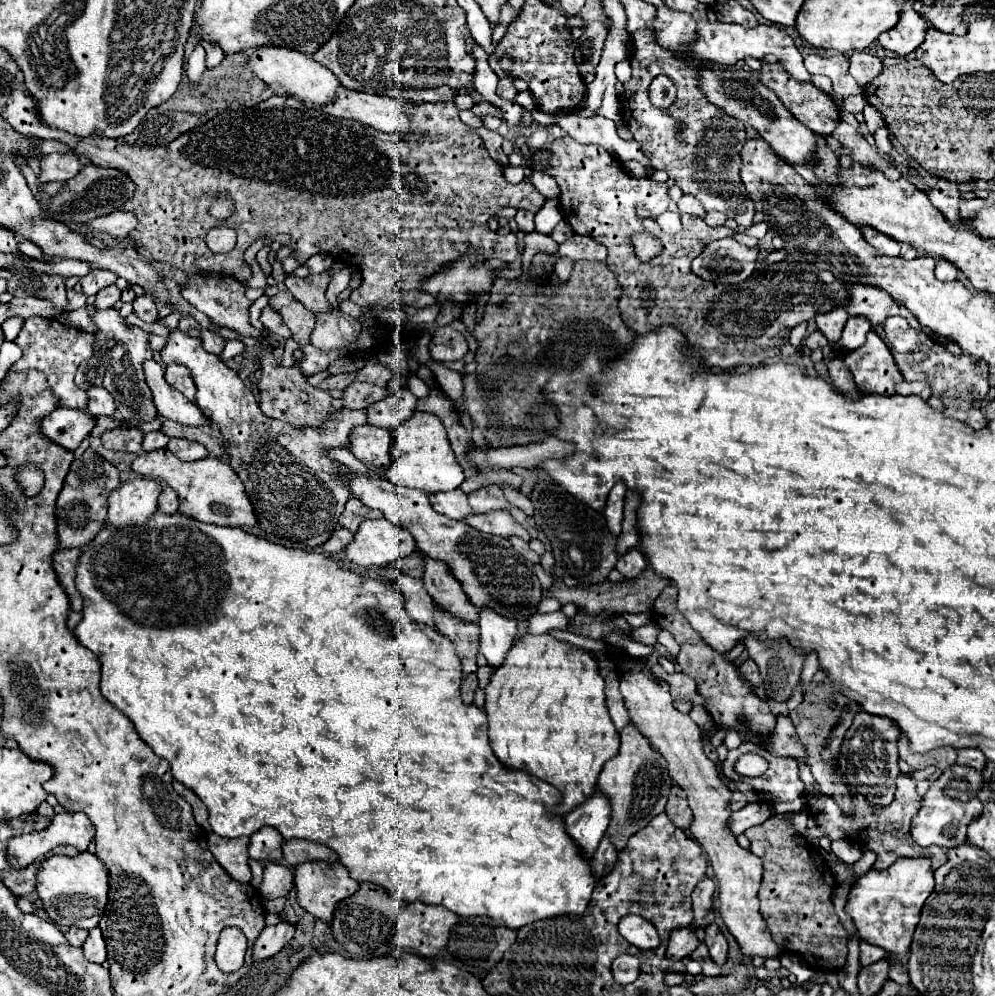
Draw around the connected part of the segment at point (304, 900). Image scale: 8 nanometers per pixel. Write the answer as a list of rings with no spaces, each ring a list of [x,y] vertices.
[[[315,860],[315,862],[303,862],[295,868],[295,888],[297,888],[297,900],[301,908],[313,914],[315,918],[329,922],[333,918],[333,910],[337,902],[355,894],[359,888],[359,882],[349,876],[347,868],[341,862],[317,862]]]

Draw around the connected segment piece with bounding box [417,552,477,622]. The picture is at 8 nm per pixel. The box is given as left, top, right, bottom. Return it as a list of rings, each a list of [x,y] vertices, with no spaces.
[[[417,552],[417,554],[423,558],[425,564],[421,578],[431,598],[451,614],[469,622],[477,622],[477,608],[475,604],[469,602],[463,586],[459,586],[457,578],[451,574],[451,568],[445,562],[427,558],[425,552]]]

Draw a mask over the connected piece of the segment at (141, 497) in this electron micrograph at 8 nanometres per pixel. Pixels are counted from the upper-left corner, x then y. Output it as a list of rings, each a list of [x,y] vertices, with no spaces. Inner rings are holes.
[[[135,478],[121,484],[107,500],[107,522],[115,528],[145,526],[157,512],[157,498],[161,490],[161,484],[149,478]]]

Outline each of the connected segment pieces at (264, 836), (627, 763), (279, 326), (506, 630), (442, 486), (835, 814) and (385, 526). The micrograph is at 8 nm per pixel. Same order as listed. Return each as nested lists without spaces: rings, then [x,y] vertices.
[[[263,826],[251,836],[249,856],[257,862],[279,862],[283,858],[281,844],[283,844],[283,836],[275,828]]]
[[[629,722],[621,730],[621,748],[617,756],[605,762],[597,780],[597,788],[605,792],[611,802],[611,822],[607,832],[611,834],[611,840],[617,850],[623,850],[629,836],[645,828],[651,818],[665,810],[671,788],[667,762],[659,752],[655,752],[655,748],[651,748],[649,740],[639,732],[633,722]]]
[[[265,306],[261,310],[261,322],[269,332],[273,332],[273,334],[277,334],[281,338],[291,338],[291,330],[283,324],[283,318],[271,306]]]
[[[479,608],[479,652],[497,668],[517,636],[517,620],[497,614],[493,608]]]
[[[415,410],[409,420],[405,420],[392,432],[392,436],[394,438],[390,448],[391,466],[387,468],[387,478],[393,484],[433,494],[455,490],[465,480],[463,468],[459,466],[451,442],[447,438],[447,430],[435,414]]]
[[[899,774],[897,776],[897,790],[895,790],[895,798],[889,806],[871,806],[869,800],[865,796],[859,796],[853,788],[853,814],[845,814],[837,802],[833,800],[833,796],[827,794],[803,794],[805,804],[809,814],[815,818],[817,826],[825,832],[825,836],[829,840],[851,840],[855,842],[859,848],[869,848],[875,852],[877,860],[875,860],[875,870],[885,870],[889,868],[897,858],[907,856],[907,858],[919,858],[919,856],[937,856],[937,866],[941,866],[947,860],[947,854],[943,848],[921,848],[919,844],[915,844],[913,836],[911,836],[911,818],[915,816],[915,812],[919,810],[919,800],[921,796],[915,790],[915,780],[911,774]]]
[[[387,518],[365,520],[353,542],[345,546],[345,558],[357,566],[387,566],[397,558],[405,558],[415,552],[413,536]]]

